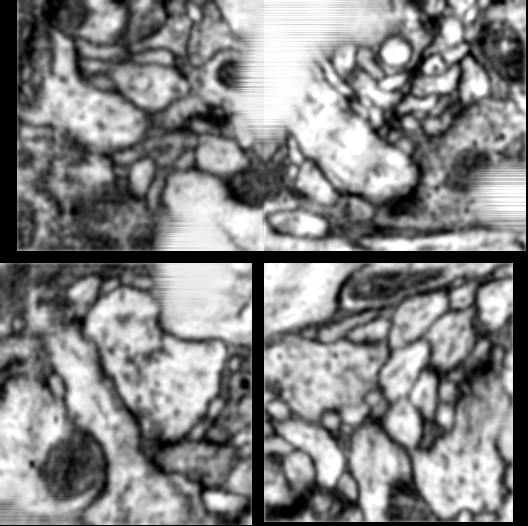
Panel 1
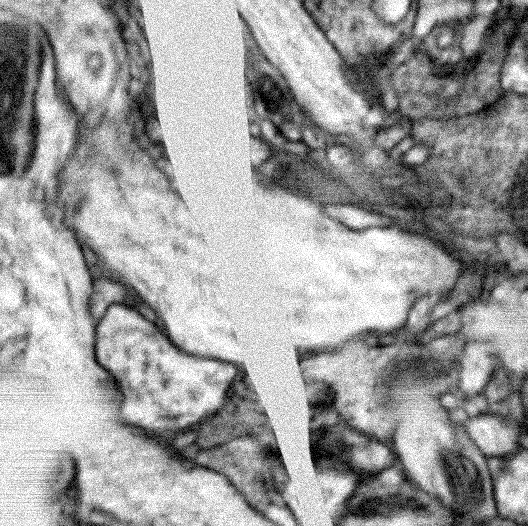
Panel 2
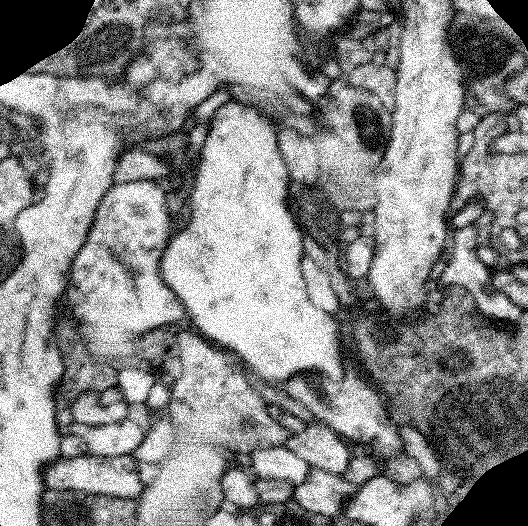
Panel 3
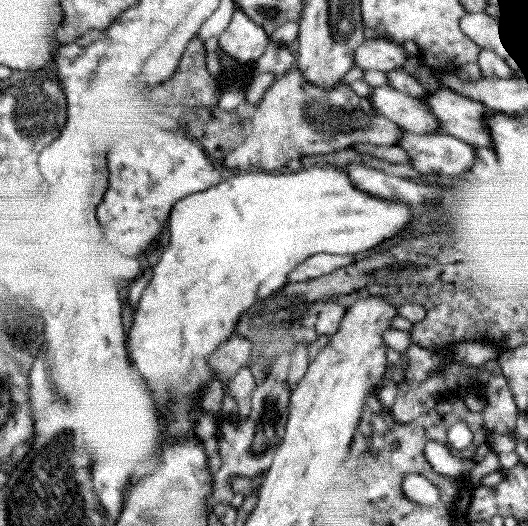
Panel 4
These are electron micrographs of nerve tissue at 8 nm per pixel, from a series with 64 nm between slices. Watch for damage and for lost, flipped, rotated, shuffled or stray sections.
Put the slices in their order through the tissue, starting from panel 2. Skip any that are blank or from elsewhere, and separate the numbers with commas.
2, 4, 3, 1

